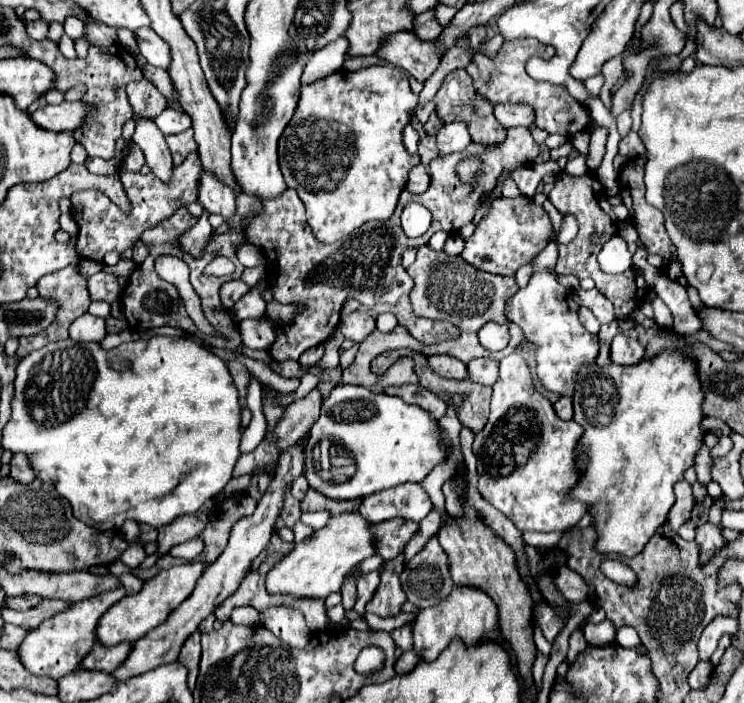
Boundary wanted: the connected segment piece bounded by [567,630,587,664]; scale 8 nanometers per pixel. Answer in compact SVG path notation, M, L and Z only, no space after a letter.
M575 630L575 632L571 634L569 644L571 644L571 648L569 648L569 654L567 654L567 664L571 664L571 660L573 660L581 650L585 650L585 648L587 648L587 642L585 642L585 638L583 638L581 630Z

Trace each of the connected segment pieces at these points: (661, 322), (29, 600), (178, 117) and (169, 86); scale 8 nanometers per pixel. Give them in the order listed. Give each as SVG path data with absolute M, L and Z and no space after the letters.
M661 298L653 300L653 310L655 310L655 322L659 328L671 328L673 326L673 318L669 308L665 306L665 302Z
M7 596L5 598L7 608L13 608L13 610L29 610L29 608L35 608L39 602L41 602L39 596L17 596L17 598Z
M165 108L157 118L155 118L157 126L161 128L161 132L167 134L179 134L185 132L191 126L191 116L185 114L183 110L175 110L175 108Z
M147 64L147 66L143 66L143 76L149 76L153 80L157 90L167 98L167 102L173 98L175 88L173 88L173 80L169 78L167 72L161 72L161 68L153 68L151 64Z

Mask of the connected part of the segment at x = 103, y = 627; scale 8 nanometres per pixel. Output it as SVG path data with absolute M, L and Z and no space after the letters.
M203 562L181 564L181 566L173 566L169 570L163 570L157 576L153 576L151 580L147 580L143 584L141 592L121 598L117 604L113 604L101 616L101 620L97 622L97 628L95 628L97 642L103 644L103 646L115 646L115 644L121 644L121 642L135 642L137 638L145 636L155 626L163 624L167 620L169 612L173 612L193 592L193 588L195 588L199 576L203 574L203 570L205 570Z

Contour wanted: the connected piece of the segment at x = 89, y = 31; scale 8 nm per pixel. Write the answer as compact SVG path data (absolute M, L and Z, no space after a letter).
M97 20L85 22L85 34L75 40L75 50L79 58L87 56L87 48L91 46L109 46L117 42L117 30L111 26L105 26Z

